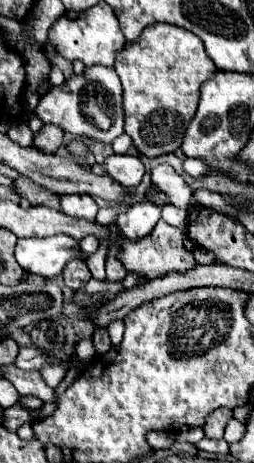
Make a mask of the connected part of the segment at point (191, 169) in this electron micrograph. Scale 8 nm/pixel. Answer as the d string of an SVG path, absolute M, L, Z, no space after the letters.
M186 158L184 160L184 172L190 174L192 178L202 178L206 174L212 172L210 166L206 166L202 160L196 160L196 158Z

